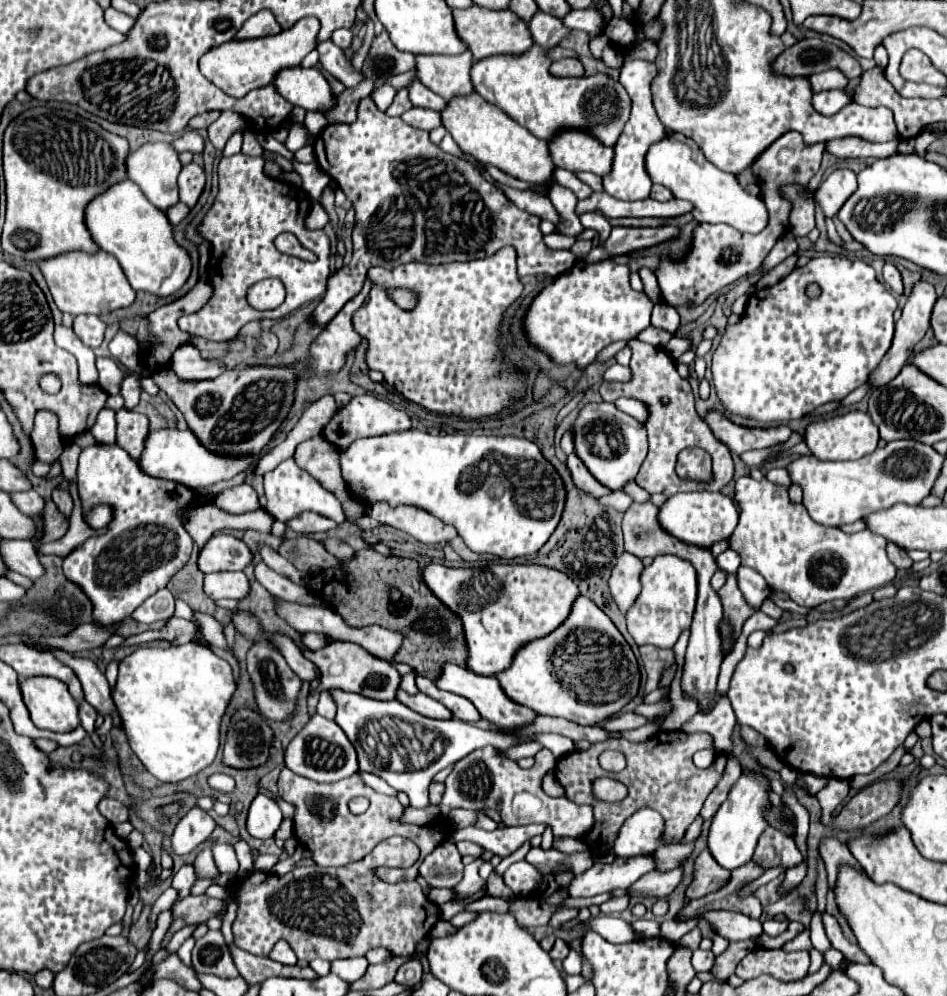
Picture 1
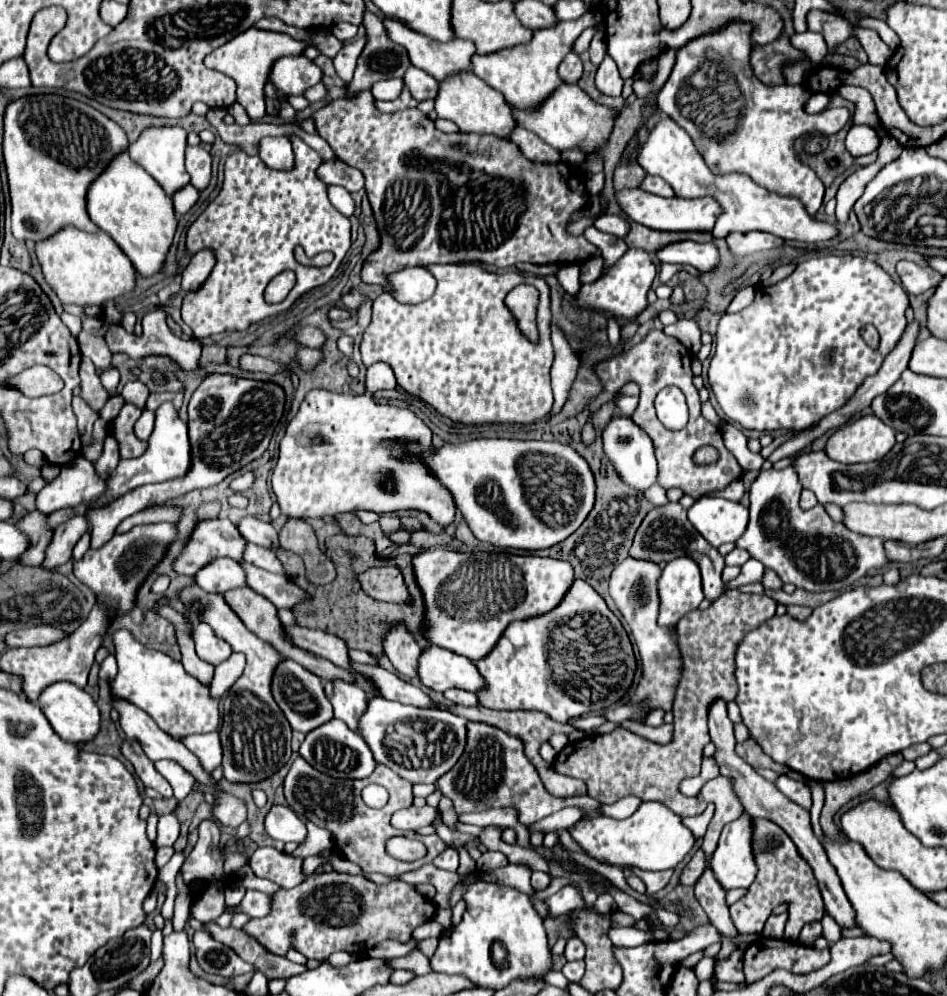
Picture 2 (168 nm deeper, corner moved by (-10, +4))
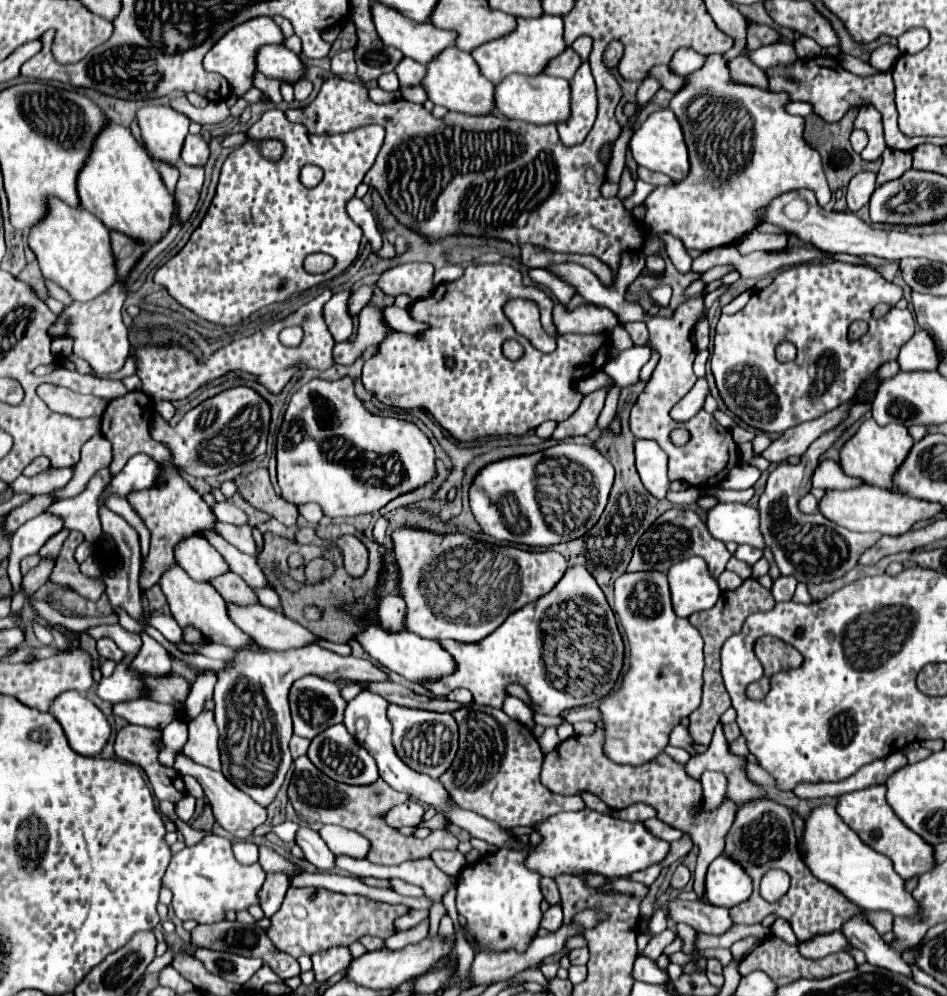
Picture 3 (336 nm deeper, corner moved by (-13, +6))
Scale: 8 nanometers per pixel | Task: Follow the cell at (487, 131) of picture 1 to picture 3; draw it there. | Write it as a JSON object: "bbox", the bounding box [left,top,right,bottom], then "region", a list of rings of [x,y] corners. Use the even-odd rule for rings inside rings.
{"bbox":[421,46,493,114],"region":[[[455,46],[445,48],[439,52],[429,64],[427,64],[427,74],[421,80],[421,86],[425,88],[429,100],[433,104],[445,106],[447,110],[455,112],[465,112],[465,114],[485,114],[493,112],[493,82],[489,82],[481,72],[477,62],[473,60],[471,54],[461,52]]]}

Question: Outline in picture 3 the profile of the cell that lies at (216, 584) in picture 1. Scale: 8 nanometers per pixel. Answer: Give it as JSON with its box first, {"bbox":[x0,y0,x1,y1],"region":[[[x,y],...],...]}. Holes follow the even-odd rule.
{"bbox":[175,536,229,582],"region":[[[187,536],[175,546],[175,562],[195,580],[209,582],[213,576],[229,572],[223,556],[201,536]]]}

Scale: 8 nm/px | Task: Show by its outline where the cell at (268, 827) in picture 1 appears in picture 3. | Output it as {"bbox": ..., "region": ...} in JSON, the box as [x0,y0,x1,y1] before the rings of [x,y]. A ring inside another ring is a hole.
{"bbox":[297,826,335,872],"region":[[[301,826],[297,832],[297,844],[303,848],[305,858],[323,872],[329,872],[335,868],[335,854],[327,848],[327,844],[321,840],[321,836],[311,830],[309,826]]]}

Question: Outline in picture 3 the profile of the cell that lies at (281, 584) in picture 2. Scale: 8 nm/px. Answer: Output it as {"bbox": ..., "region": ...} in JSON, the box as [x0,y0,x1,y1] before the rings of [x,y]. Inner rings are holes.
{"bbox":[201,530,265,588],"region":[[[203,530],[201,536],[205,540],[209,540],[209,544],[223,556],[223,560],[229,564],[229,570],[239,574],[251,588],[263,588],[265,584],[265,574],[261,572],[261,568],[257,568],[257,560],[249,554],[239,552],[235,546],[231,546],[227,540],[223,540],[221,536]]]}

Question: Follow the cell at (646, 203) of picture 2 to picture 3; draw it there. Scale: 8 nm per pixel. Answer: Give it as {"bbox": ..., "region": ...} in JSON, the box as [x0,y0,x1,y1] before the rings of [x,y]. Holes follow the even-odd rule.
{"bbox":[647,56,831,252],"region":[[[707,56],[705,66],[687,76],[685,88],[679,90],[669,104],[683,128],[691,170],[687,178],[659,186],[647,196],[647,228],[653,234],[669,230],[671,234],[683,240],[687,250],[707,252],[719,246],[741,242],[753,228],[759,226],[759,210],[769,206],[773,198],[785,192],[807,188],[815,192],[817,204],[825,206],[831,198],[831,190],[821,168],[821,158],[817,158],[817,152],[807,142],[803,142],[803,118],[789,116],[785,112],[787,102],[789,96],[785,94],[773,94],[761,88],[745,88],[741,84],[729,84],[729,70],[723,56]]]}

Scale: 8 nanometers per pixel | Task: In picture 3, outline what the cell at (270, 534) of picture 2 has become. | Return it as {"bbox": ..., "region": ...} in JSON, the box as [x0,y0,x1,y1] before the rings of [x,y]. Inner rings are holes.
{"bbox":[211,500,247,526],"region":[[[225,500],[225,502],[215,502],[215,504],[211,506],[211,510],[213,510],[215,518],[221,520],[221,522],[229,522],[229,524],[237,524],[237,526],[247,524],[245,512],[241,512],[241,510],[239,510],[237,506],[233,506],[229,500]]]}

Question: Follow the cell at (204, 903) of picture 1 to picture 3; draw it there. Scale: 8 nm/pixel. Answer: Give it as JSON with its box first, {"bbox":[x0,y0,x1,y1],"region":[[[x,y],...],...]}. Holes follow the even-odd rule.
{"bbox":[259,872,291,918],"region":[[[281,872],[267,874],[267,880],[259,892],[261,908],[267,918],[271,918],[277,912],[277,908],[281,906],[281,900],[283,900],[289,884],[291,884],[291,878],[287,874],[281,874]]]}

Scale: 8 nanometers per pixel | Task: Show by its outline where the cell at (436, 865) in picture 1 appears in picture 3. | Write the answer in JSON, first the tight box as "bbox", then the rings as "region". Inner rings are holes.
{"bbox":[431,850,467,876],"region":[[[435,850],[431,854],[431,860],[449,876],[459,876],[461,870],[467,866],[465,856],[459,850]]]}

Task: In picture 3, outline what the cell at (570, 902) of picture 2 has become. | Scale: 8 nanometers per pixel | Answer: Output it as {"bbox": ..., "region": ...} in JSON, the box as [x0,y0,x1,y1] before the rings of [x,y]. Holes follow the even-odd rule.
{"bbox":[541,906,563,932],"region":[[[559,906],[559,908],[549,908],[549,910],[543,914],[541,928],[553,932],[553,930],[557,930],[561,924],[563,924],[563,912],[561,912],[561,906]]]}

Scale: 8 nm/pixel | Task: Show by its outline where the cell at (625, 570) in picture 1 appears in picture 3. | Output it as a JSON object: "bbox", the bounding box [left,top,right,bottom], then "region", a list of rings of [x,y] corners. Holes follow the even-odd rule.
{"bbox":[599,572,703,766],"region":[[[661,572],[623,574],[615,582],[615,606],[629,640],[629,670],[623,682],[599,702],[605,730],[603,754],[615,764],[643,766],[669,744],[671,730],[701,704],[703,638],[671,608],[667,576]],[[655,614],[655,616],[649,616]]]}

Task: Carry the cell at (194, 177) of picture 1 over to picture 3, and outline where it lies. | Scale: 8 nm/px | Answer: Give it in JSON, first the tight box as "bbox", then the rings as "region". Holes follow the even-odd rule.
{"bbox":[181,134,209,166],"region":[[[187,134],[183,150],[181,150],[181,160],[189,166],[203,166],[209,158],[209,146],[203,140],[201,134]]]}

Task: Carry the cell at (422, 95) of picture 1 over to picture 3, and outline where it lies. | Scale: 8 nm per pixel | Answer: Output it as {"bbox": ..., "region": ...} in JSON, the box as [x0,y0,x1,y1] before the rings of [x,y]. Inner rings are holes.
{"bbox":[395,58,425,86],"region":[[[403,58],[397,64],[395,74],[397,74],[401,86],[419,86],[421,84],[421,76],[425,76],[425,66],[423,64],[417,64],[415,60]]]}

